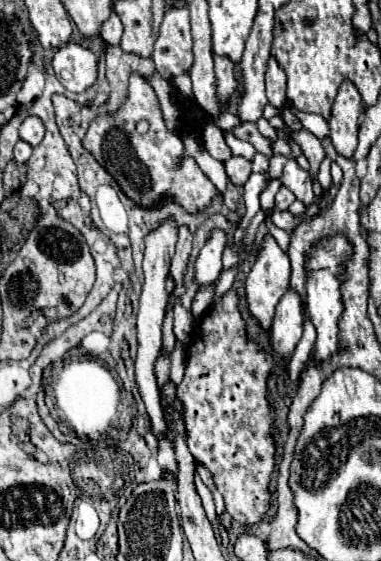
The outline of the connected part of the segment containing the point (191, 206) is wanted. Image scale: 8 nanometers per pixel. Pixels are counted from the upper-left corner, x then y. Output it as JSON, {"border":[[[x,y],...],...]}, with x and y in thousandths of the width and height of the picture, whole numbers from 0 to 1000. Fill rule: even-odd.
{"border":[[[344,130],[328,184],[307,198],[260,205],[239,216],[218,244],[218,262],[260,287],[260,294],[307,323],[318,344],[333,348],[360,369],[396,373],[428,355],[449,355],[491,380],[522,380],[528,373],[549,373],[554,358],[575,348],[575,340],[522,301],[507,280],[480,280],[480,230],[491,223],[491,234],[517,244],[533,266],[528,237],[538,219],[549,216],[549,205],[522,184],[496,176],[470,176],[465,187],[475,198],[491,198],[491,205],[480,205],[475,230],[444,234],[402,155],[381,137]],[[370,212],[391,219],[391,234],[375,241],[360,234],[360,219]]]}

